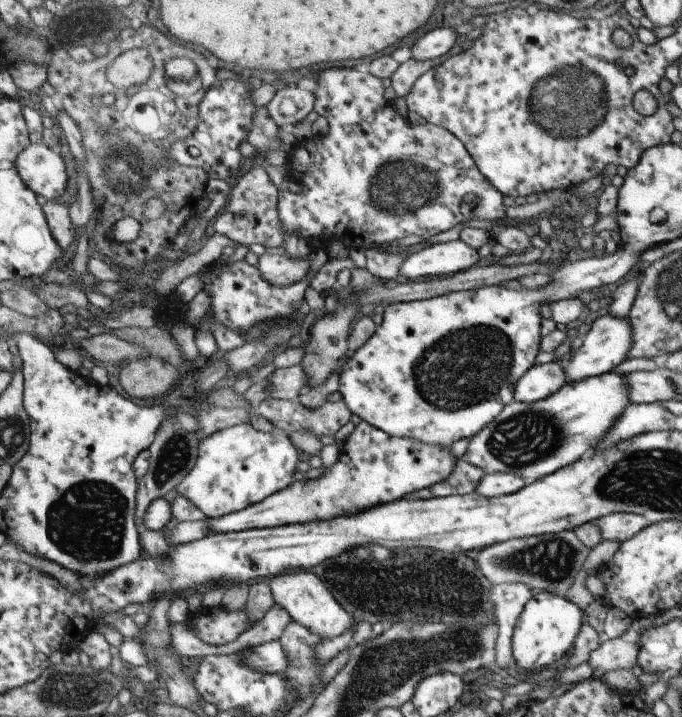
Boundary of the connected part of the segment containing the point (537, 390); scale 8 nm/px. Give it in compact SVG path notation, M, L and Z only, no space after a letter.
M563 362L533 366L516 387L516 401L534 404L560 391L568 382Z

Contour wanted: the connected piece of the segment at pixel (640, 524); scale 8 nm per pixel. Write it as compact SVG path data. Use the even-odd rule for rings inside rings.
M615 512L595 521L603 533L604 540L624 543L632 539L637 532L648 526L648 522L641 515L632 513Z

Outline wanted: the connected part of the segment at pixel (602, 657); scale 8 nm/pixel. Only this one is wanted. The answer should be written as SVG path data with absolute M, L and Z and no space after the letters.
M635 635L620 636L613 640L605 638L591 654L588 661L591 669L602 670L603 673L615 669L631 669L636 664L638 654L636 638Z

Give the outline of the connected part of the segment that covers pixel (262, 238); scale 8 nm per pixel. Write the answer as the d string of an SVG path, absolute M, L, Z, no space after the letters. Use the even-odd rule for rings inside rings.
M263 164L254 165L229 193L223 213L212 220L212 231L227 236L245 247L260 244L266 248L281 247L287 240L284 222L280 220L279 188L273 183Z

